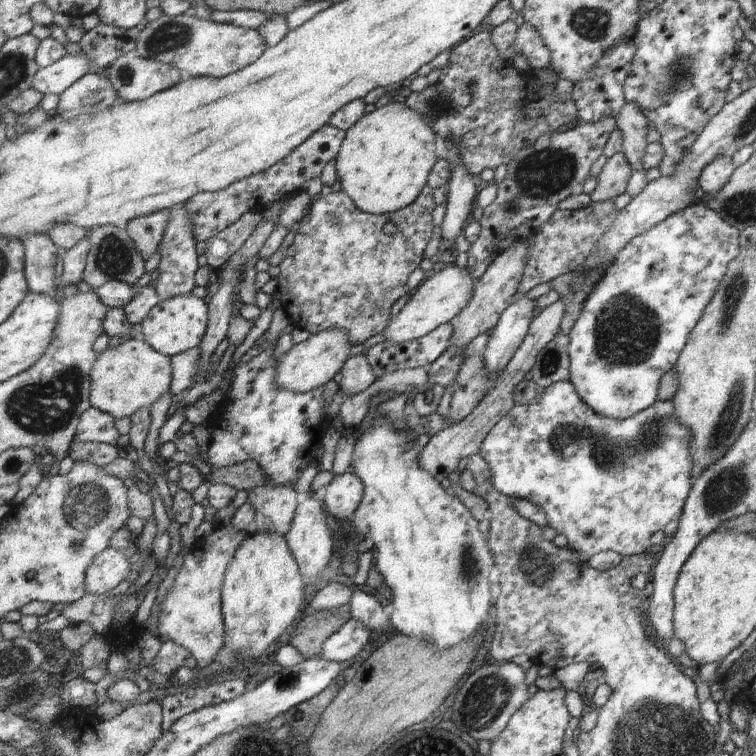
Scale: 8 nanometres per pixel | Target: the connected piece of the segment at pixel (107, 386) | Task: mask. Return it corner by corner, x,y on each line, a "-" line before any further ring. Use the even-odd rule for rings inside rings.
143,338
129,339
116,347
107,347
98,353
91,378
91,404
116,419
131,416
143,406
149,407
161,394
170,392
172,357
159,352

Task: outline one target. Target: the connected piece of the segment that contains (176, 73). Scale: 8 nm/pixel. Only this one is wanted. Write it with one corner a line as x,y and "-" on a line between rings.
136,50
117,57
104,73
123,102
147,100
188,77
175,65
142,57

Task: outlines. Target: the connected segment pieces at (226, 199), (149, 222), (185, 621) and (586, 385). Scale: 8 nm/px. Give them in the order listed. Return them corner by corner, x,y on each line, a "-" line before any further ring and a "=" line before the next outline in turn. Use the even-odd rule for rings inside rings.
330,124
325,125
299,148
291,152
285,160
278,162
265,172
237,181
222,191
195,195
186,202
185,208
194,220
194,235
197,240
208,241
222,230
241,220
244,214
251,211
262,213
271,203
278,203
286,197
291,199
298,193
305,191
305,186
309,184
309,180
321,176
325,166
331,160
337,160
346,136
347,131
339,130
=
161,211
128,222
125,229
145,257
157,252
159,243
163,240
170,214
171,211
=
230,522
225,527
213,529
210,535
198,540
187,554
173,587
168,590
164,602
159,607
156,636
161,641
169,640
183,645
195,655
199,665
208,665
225,645
226,622
222,609
222,588
227,569
230,567
239,545
244,542
247,535
249,533
245,531
235,531
232,522
=
693,202
634,236
615,255
613,264
594,286
569,334
570,381
595,412
621,420
655,402
662,376
674,368
687,335
711,300
727,263
737,256
740,249
737,245
738,232
707,205

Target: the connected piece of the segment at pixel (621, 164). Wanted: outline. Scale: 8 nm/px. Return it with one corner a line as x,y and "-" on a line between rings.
615,154
611,160
607,162
607,166
603,168
601,176
599,176
599,186
593,192
593,200
596,202
615,200
615,198
625,192
625,186
628,178
633,170
625,162
625,158
621,154

